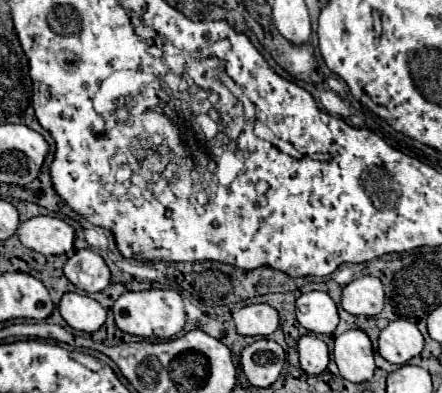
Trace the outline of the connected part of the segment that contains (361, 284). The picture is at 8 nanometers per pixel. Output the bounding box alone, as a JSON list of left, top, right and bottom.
[342,275,384,315]

